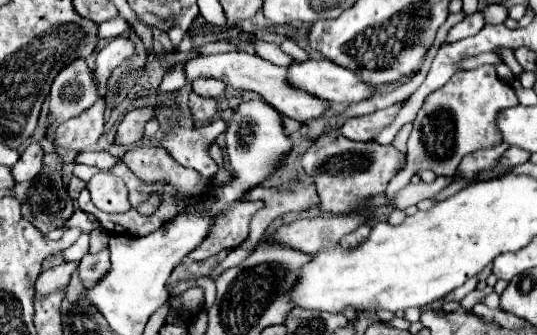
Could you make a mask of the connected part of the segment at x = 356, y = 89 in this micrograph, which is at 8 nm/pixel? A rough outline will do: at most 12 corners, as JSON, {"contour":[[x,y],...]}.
{"contour":[[326,59],[292,61],[290,87],[350,105],[372,95],[352,71]]}

